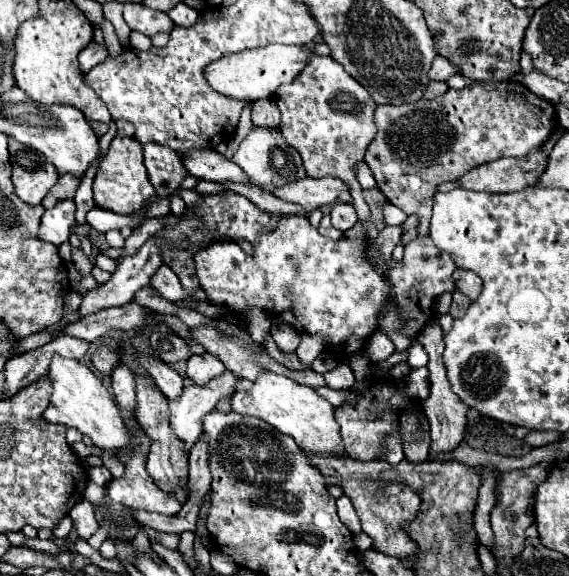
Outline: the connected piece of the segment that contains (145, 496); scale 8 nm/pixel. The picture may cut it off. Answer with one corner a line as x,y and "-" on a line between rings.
136,432
134,434
134,444
132,444
132,450
130,450
130,460
126,462
126,472
124,472
122,478
112,480
106,486
106,492
108,492
112,502
118,502
118,504
122,504
126,508
140,508
140,510
148,510
148,512
160,512
160,514
166,514
166,516
174,516
174,514
180,512
182,504
174,498
174,494
162,492
154,484
154,480
148,476
148,472
146,472
148,446
150,446
150,440
146,438
146,434
144,432

